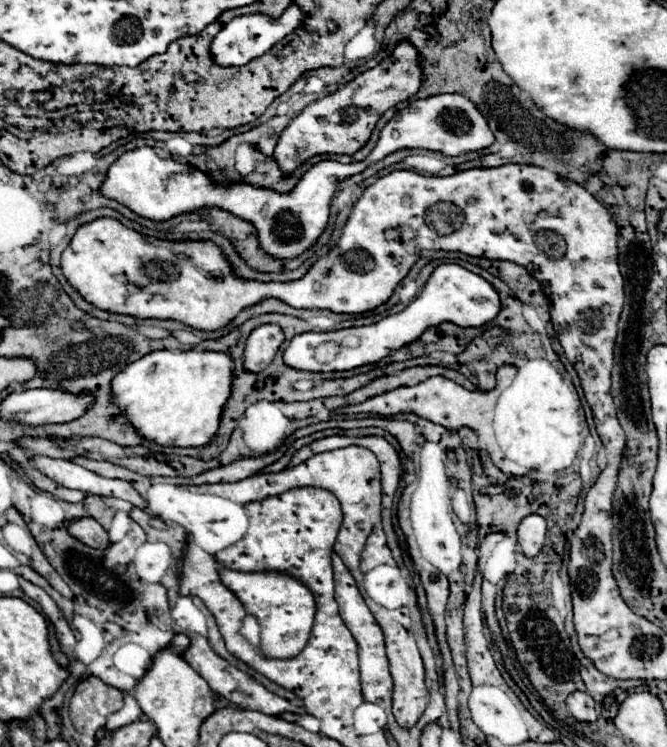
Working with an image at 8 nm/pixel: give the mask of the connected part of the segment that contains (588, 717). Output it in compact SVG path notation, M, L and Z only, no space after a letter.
M581 691L567 697L567 709L577 721L597 721L601 717L601 705L589 693Z

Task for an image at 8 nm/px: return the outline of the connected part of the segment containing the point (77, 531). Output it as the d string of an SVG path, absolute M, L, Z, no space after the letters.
M91 517L71 521L69 533L73 537L77 537L81 543L85 543L87 547L93 547L93 549L107 549L109 547L107 531Z

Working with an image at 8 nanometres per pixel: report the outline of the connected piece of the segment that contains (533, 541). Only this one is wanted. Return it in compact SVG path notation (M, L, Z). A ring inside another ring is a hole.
M527 515L517 529L517 537L519 537L519 545L523 549L523 553L527 557L535 557L545 541L545 533L547 533L547 525L545 519L541 515Z

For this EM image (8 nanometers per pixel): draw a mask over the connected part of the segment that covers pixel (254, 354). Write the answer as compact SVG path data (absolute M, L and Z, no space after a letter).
M267 323L251 331L245 345L245 369L249 369L251 373L265 369L273 361L283 341L285 341L285 335L279 325Z

